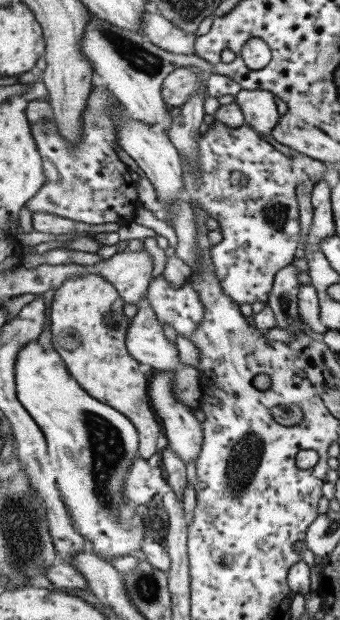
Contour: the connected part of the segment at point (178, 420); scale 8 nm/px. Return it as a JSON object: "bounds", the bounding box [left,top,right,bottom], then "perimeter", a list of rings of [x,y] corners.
{"bounds":[149,371,203,464],"perimeter":[[[155,371],[152,378],[149,379],[149,399],[154,409],[154,413],[160,419],[162,429],[164,429],[165,438],[168,439],[169,447],[174,454],[180,456],[180,460],[185,464],[198,460],[198,454],[202,450],[203,429],[201,423],[196,420],[194,410],[190,410],[173,393],[173,378],[175,371]]]}

